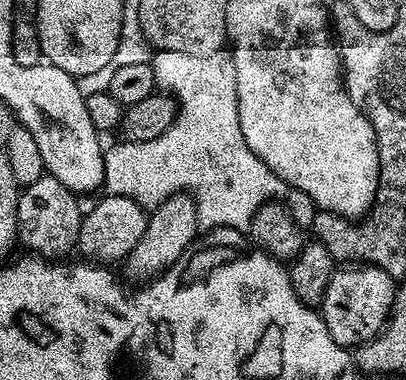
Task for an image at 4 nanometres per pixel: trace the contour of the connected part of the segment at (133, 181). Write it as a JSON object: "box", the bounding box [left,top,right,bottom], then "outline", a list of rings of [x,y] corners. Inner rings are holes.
{"box":[104,49,291,231],"outline":[[[219,49],[207,56],[195,56],[191,52],[158,50],[151,61],[157,90],[172,94],[177,100],[177,118],[171,128],[167,128],[163,136],[155,136],[155,140],[121,140],[118,146],[105,150],[104,193],[127,196],[146,208],[159,206],[171,196],[186,193],[193,199],[198,223],[206,231],[219,228],[244,231],[253,223],[259,207],[285,199],[291,187],[275,176],[275,172],[271,172],[271,168],[267,168],[267,164],[263,164],[263,160],[247,148],[247,140],[243,140],[243,128],[239,128],[239,100],[235,92],[237,81],[232,53]]]}

